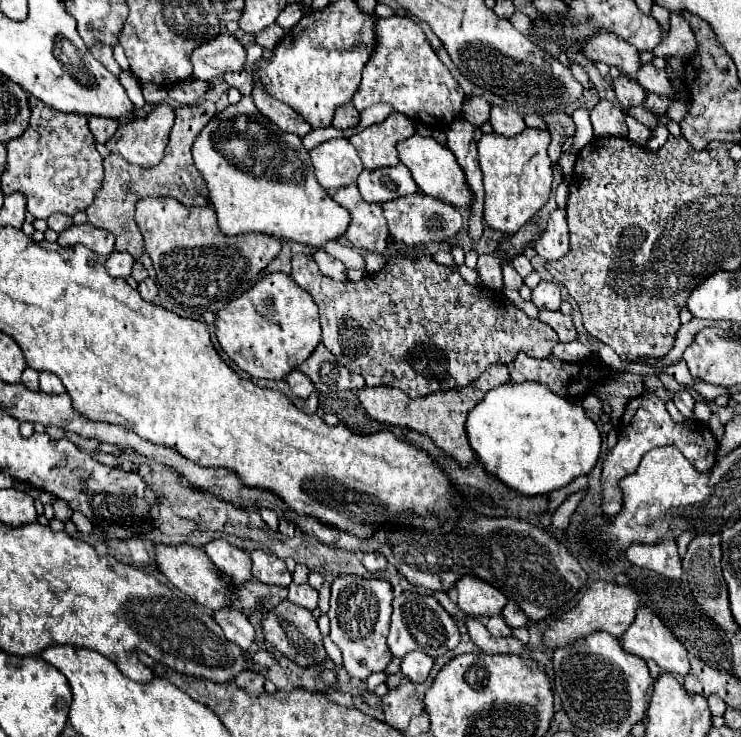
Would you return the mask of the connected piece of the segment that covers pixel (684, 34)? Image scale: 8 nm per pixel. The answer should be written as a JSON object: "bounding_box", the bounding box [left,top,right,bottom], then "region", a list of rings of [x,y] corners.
{"bounding_box":[654,13,698,61],"region":[[[674,13],[670,17],[670,31],[668,37],[654,47],[654,56],[659,57],[678,57],[682,61],[688,61],[690,57],[694,57],[698,53],[698,45],[696,45],[696,37],[690,29],[690,25],[686,23],[686,19],[678,13]]]}

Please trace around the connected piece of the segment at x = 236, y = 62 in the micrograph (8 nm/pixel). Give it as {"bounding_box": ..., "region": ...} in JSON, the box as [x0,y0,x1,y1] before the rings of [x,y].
{"bounding_box":[190,33,246,81],"region":[[[220,33],[218,37],[206,41],[204,45],[192,51],[190,55],[192,77],[200,81],[210,81],[228,71],[242,71],[244,59],[246,59],[244,45],[236,37]]]}

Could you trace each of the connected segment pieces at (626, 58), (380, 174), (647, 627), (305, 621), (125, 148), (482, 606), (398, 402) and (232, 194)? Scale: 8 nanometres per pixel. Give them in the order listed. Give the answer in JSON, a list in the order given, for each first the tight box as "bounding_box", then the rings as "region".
[{"bounding_box":[584,31,642,81],"region":[[[608,31],[598,35],[598,39],[592,39],[584,55],[594,63],[602,61],[608,67],[616,67],[622,75],[632,81],[636,81],[636,73],[642,65],[638,51],[634,51],[634,47],[630,47],[630,43],[626,43],[624,39],[612,37]]]},{"bounding_box":[356,163,418,203],"region":[[[398,163],[396,167],[382,167],[374,171],[364,169],[356,185],[360,189],[362,199],[370,203],[384,203],[418,191],[418,185],[414,183],[410,171],[406,171],[406,165],[402,163]]]},{"bounding_box":[620,605,690,675],"region":[[[646,605],[638,607],[632,625],[620,635],[620,645],[626,653],[644,661],[654,659],[664,671],[684,675],[690,669],[686,647],[670,635],[666,625]]]},{"bounding_box":[262,599,328,667],"region":[[[284,599],[278,607],[274,607],[266,615],[266,619],[262,619],[262,629],[264,629],[266,641],[300,667],[312,667],[312,665],[318,665],[318,663],[328,659],[324,645],[322,645],[320,629],[316,625],[316,619],[314,619],[312,611],[308,611],[306,607],[298,607],[298,605],[290,603],[288,599]]]},{"bounding_box":[106,103,174,167],"region":[[[160,103],[144,119],[132,119],[128,123],[122,123],[118,131],[110,137],[110,141],[106,141],[106,147],[134,165],[154,167],[164,159],[164,149],[168,145],[168,133],[172,129],[172,121],[174,121],[174,109],[166,103]]]},{"bounding_box":[456,577,508,617],"region":[[[474,577],[460,579],[456,583],[456,589],[458,589],[458,607],[470,617],[500,615],[508,601],[504,593],[500,593],[486,581]]]},{"bounding_box":[358,363,510,465],"region":[[[496,363],[496,365],[488,367],[476,381],[472,381],[466,387],[458,387],[458,389],[450,389],[450,391],[442,391],[442,393],[430,393],[430,395],[418,397],[418,399],[410,399],[408,395],[402,395],[402,391],[398,391],[394,387],[362,387],[358,391],[358,401],[372,419],[384,421],[390,425],[398,425],[398,427],[416,429],[416,431],[428,435],[444,453],[448,453],[460,465],[466,465],[466,463],[474,461],[474,451],[470,451],[470,443],[468,443],[466,431],[464,431],[466,415],[468,415],[470,407],[474,407],[474,403],[478,403],[478,399],[482,395],[486,395],[486,391],[506,383],[508,379],[510,379],[510,375],[508,375],[506,365]]]},{"bounding_box":[192,97,350,247],"region":[[[242,97],[236,105],[228,105],[224,111],[216,113],[194,139],[192,157],[210,191],[208,199],[216,211],[218,227],[226,235],[256,231],[316,247],[344,235],[346,227],[350,225],[348,211],[342,205],[334,203],[334,199],[316,181],[310,155],[302,147],[300,137],[278,129],[276,123],[272,123],[256,109],[252,97]]]}]

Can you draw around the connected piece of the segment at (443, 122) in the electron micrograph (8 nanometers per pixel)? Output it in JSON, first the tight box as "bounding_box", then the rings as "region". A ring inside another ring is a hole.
{"bounding_box":[352,15,464,129],"region":[[[400,15],[378,19],[374,33],[374,51],[362,69],[362,83],[352,97],[358,111],[364,111],[374,103],[390,103],[394,111],[434,129],[446,129],[456,117],[460,117],[464,91],[450,75],[448,67],[432,51],[416,21]]]}

